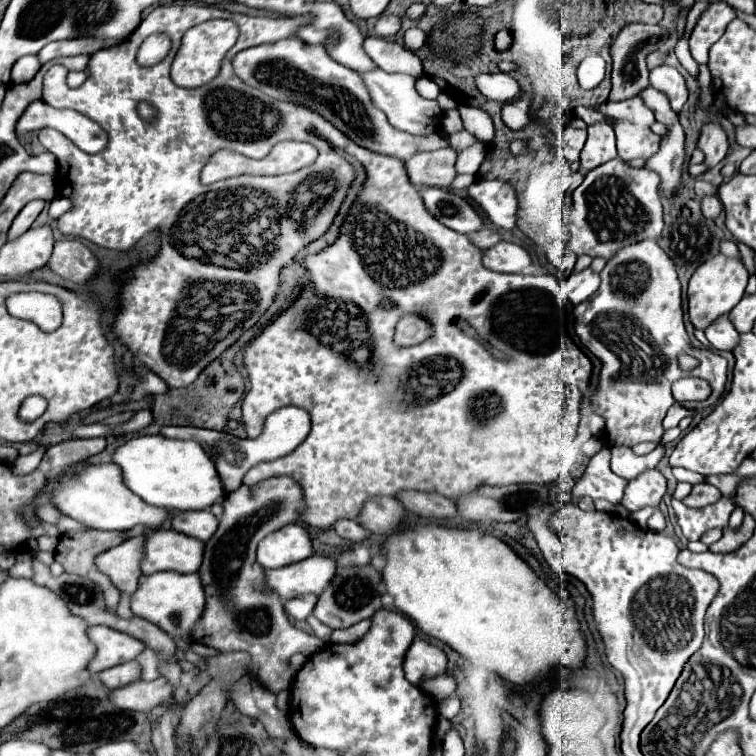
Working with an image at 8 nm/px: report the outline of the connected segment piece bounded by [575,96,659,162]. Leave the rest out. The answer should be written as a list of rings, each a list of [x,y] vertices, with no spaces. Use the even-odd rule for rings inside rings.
[[[639,96],[635,98],[629,98],[629,100],[623,100],[623,102],[605,102],[603,106],[597,106],[597,108],[587,108],[587,106],[579,106],[575,108],[575,114],[587,122],[587,124],[595,124],[595,122],[607,122],[607,120],[613,120],[613,130],[615,130],[615,136],[617,136],[617,152],[619,152],[619,158],[629,162],[629,160],[635,160],[635,158],[651,158],[657,148],[659,148],[659,138],[657,136],[651,136],[651,124],[653,124],[653,112],[643,104],[643,100]]]

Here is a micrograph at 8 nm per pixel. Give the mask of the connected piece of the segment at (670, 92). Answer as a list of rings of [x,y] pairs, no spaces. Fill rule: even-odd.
[[[661,64],[649,72],[649,84],[657,90],[661,90],[667,98],[671,108],[679,114],[683,104],[687,102],[687,86],[683,76],[677,72],[677,68]]]

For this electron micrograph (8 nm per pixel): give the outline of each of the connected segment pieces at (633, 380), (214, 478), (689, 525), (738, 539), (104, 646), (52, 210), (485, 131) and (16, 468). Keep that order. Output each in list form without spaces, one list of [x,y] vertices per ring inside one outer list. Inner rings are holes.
[[[655,240],[625,246],[605,264],[599,276],[599,290],[573,310],[575,332],[581,344],[603,362],[599,388],[591,398],[591,406],[605,418],[609,444],[659,444],[665,432],[661,422],[677,402],[671,394],[671,384],[683,376],[705,378],[713,388],[711,396],[703,402],[681,402],[681,406],[697,412],[711,408],[723,394],[727,360],[713,350],[693,348],[683,326],[681,282],[675,264]],[[681,354],[695,356],[699,366],[689,372],[681,370],[677,362]]]
[[[133,436],[121,444],[113,462],[123,472],[123,482],[151,506],[169,510],[205,510],[219,498],[223,498],[223,486],[215,464],[205,450],[191,440],[171,440],[157,436]]]
[[[721,498],[703,508],[689,508],[677,499],[673,499],[671,504],[677,512],[682,533],[689,541],[700,540],[700,537],[711,528],[721,527],[723,524],[723,527],[727,526],[726,522],[733,512],[733,502],[729,498]]]
[[[745,514],[741,526],[723,530],[721,540],[717,540],[715,544],[711,544],[709,550],[711,550],[711,552],[733,552],[733,550],[737,550],[743,542],[747,542],[747,540],[751,538],[753,530],[755,530],[755,518],[753,518],[751,514]]]
[[[91,626],[87,630],[87,636],[97,646],[95,656],[87,666],[87,672],[91,672],[91,674],[97,674],[105,668],[129,662],[139,652],[145,650],[145,644],[139,642],[137,638],[117,632],[113,628],[107,628],[107,626]]]
[[[58,195],[55,197],[52,202],[50,203],[49,207],[49,215],[52,215],[53,220],[57,220],[65,212],[69,211],[73,205],[71,201],[66,197],[61,197]]]
[[[461,106],[461,120],[467,132],[471,132],[481,142],[491,142],[493,138],[493,122],[491,118],[473,106]]]
[[[44,446],[38,447],[33,453],[25,456],[19,455],[15,462],[12,464],[12,472],[14,475],[26,475],[34,471],[42,460],[46,451]]]

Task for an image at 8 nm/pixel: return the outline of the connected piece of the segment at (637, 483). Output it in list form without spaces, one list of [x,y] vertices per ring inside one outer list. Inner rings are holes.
[[[647,470],[627,484],[621,502],[629,512],[635,512],[643,506],[659,506],[663,494],[665,494],[663,474],[657,470]]]

